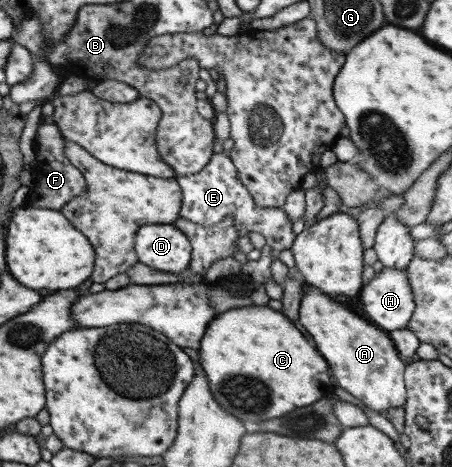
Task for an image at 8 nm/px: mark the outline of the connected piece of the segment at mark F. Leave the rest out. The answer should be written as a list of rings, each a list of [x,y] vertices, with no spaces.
[[[56,124],[39,125],[34,137],[34,147],[38,162],[30,169],[30,172],[34,175],[35,183],[33,187],[30,187],[30,197],[23,203],[23,206],[60,211],[74,197],[87,192],[84,175],[65,157],[64,137]]]

